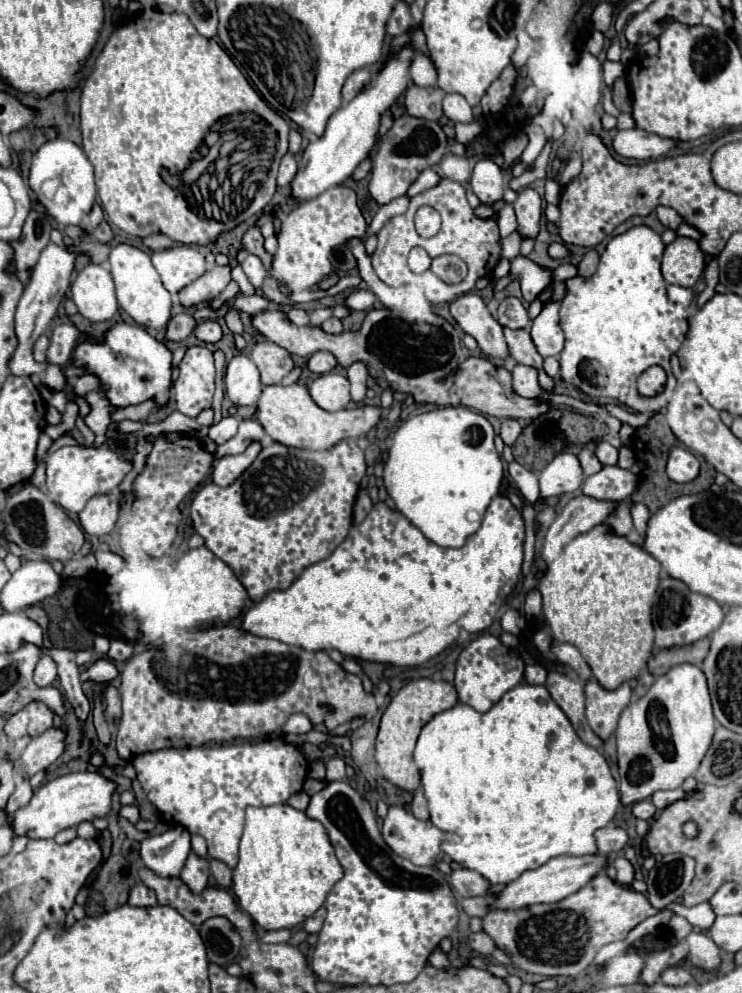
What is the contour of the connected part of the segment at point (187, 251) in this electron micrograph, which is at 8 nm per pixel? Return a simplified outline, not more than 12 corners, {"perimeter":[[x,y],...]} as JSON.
{"perimeter":[[187,245],[157,251],[151,261],[163,287],[177,295],[207,271]]}

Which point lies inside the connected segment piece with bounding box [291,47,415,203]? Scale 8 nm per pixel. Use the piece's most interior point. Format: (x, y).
(351, 132)

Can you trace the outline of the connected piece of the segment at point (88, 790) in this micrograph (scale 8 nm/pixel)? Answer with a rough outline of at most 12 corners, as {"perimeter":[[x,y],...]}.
{"perimeter":[[71,773],[41,785],[9,821],[13,833],[53,839],[107,817],[115,783]]}

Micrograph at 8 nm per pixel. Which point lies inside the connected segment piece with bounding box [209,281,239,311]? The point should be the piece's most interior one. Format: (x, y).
(231, 291)

